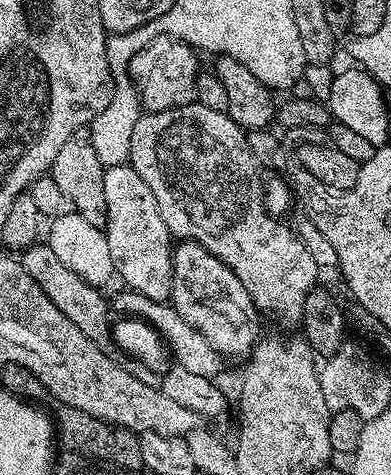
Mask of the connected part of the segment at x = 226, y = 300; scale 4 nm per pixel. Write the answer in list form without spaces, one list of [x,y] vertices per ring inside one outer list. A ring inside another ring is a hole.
[[[185,239],[173,251],[173,295],[171,304],[191,327],[195,327],[215,347],[222,358],[248,358],[254,345],[262,336],[262,314],[255,307],[251,295],[247,295],[247,287],[239,283],[235,271],[223,263],[223,259],[215,259],[207,247]]]

